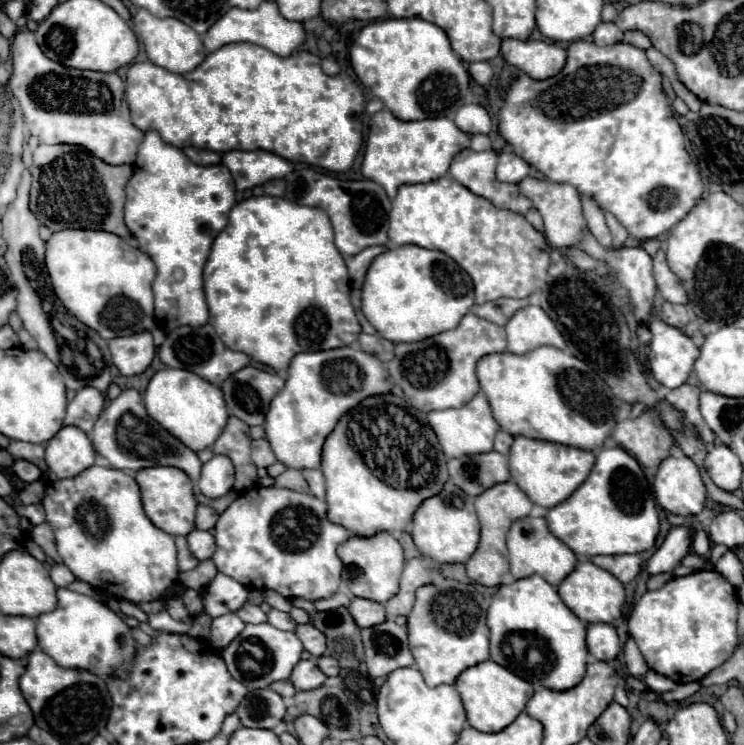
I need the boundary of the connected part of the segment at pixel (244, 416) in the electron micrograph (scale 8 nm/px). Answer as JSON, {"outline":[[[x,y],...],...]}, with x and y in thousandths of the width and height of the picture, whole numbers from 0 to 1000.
{"outline":[[[339,490],[309,503],[298,517],[306,554],[325,562],[331,570],[355,570],[363,536],[384,517],[374,501],[358,501]]]}

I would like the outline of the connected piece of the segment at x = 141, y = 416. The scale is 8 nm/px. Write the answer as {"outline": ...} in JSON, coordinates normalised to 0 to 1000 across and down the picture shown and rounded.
{"outline":[[[167,522],[153,538],[145,541],[145,546],[132,560],[121,589],[126,603],[148,619],[151,630],[188,632],[210,624],[228,624],[245,630],[261,648],[266,646],[266,638],[272,632],[272,619],[266,616],[266,611],[199,560],[191,530],[183,522]]]}

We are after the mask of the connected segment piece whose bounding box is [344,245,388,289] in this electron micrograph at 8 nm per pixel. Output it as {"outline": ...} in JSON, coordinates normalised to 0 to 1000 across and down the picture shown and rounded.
{"outline":[[[503,329],[503,332],[492,332],[489,337],[484,337],[481,342],[473,345],[462,345],[468,366],[470,366],[470,377],[473,377],[473,388],[484,388],[492,372],[492,364],[497,358],[497,353],[503,350],[505,342],[511,342],[513,337],[519,337],[519,329]]]}

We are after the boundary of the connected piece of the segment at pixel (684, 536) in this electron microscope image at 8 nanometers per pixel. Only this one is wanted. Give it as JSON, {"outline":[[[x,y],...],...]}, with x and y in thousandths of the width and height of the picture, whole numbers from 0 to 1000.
{"outline":[[[903,707],[901,715],[895,718],[892,729],[874,748],[874,753],[868,758],[871,772],[903,769],[906,761],[911,761],[914,753],[925,745],[927,726],[930,726],[930,713],[925,707]]]}

